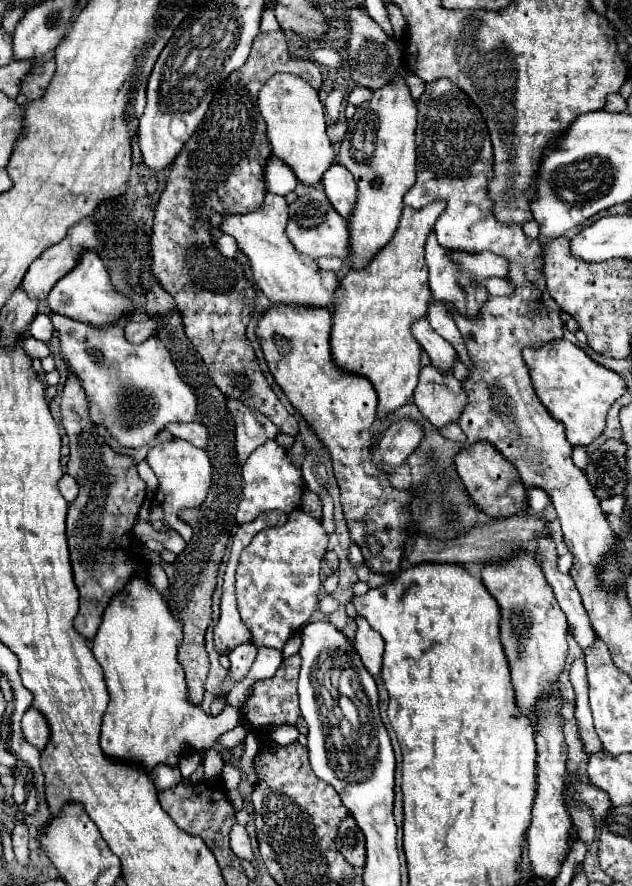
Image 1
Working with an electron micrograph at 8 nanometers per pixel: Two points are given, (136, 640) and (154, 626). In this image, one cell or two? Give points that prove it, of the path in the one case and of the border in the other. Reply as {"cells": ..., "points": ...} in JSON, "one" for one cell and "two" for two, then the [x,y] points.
{"cells":"one","points":[[147,636]]}

